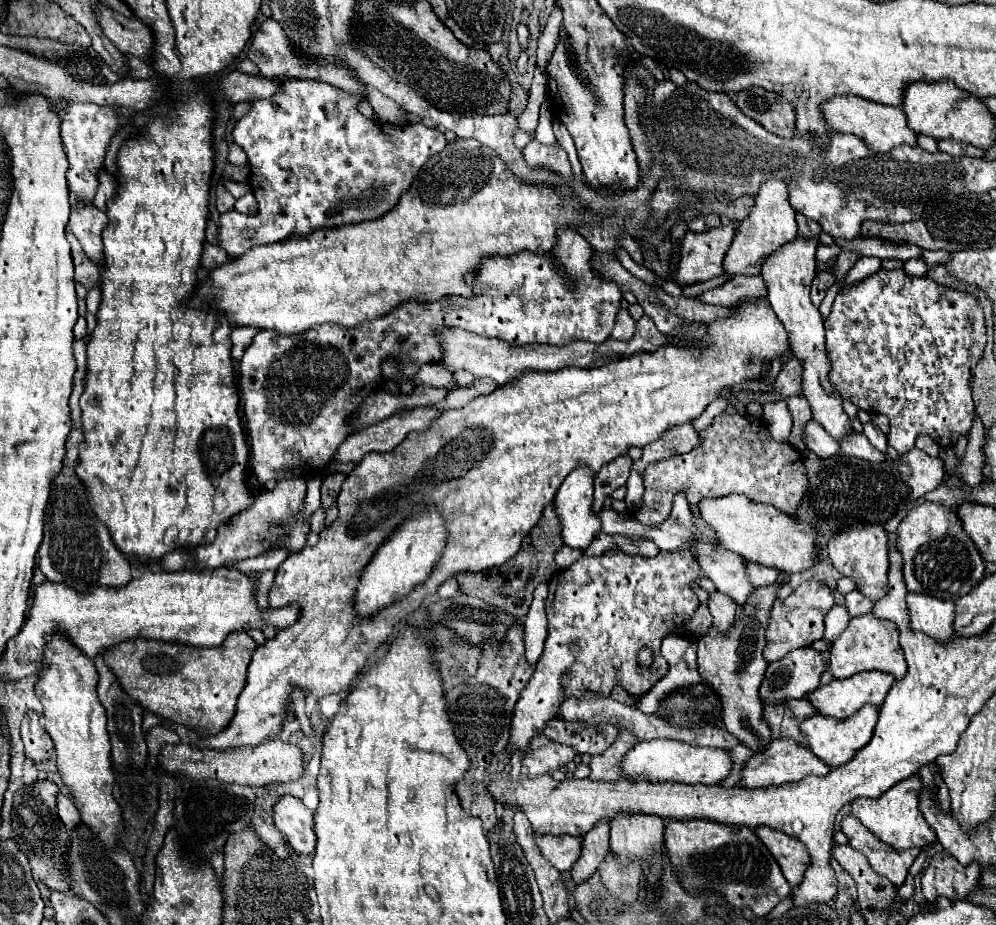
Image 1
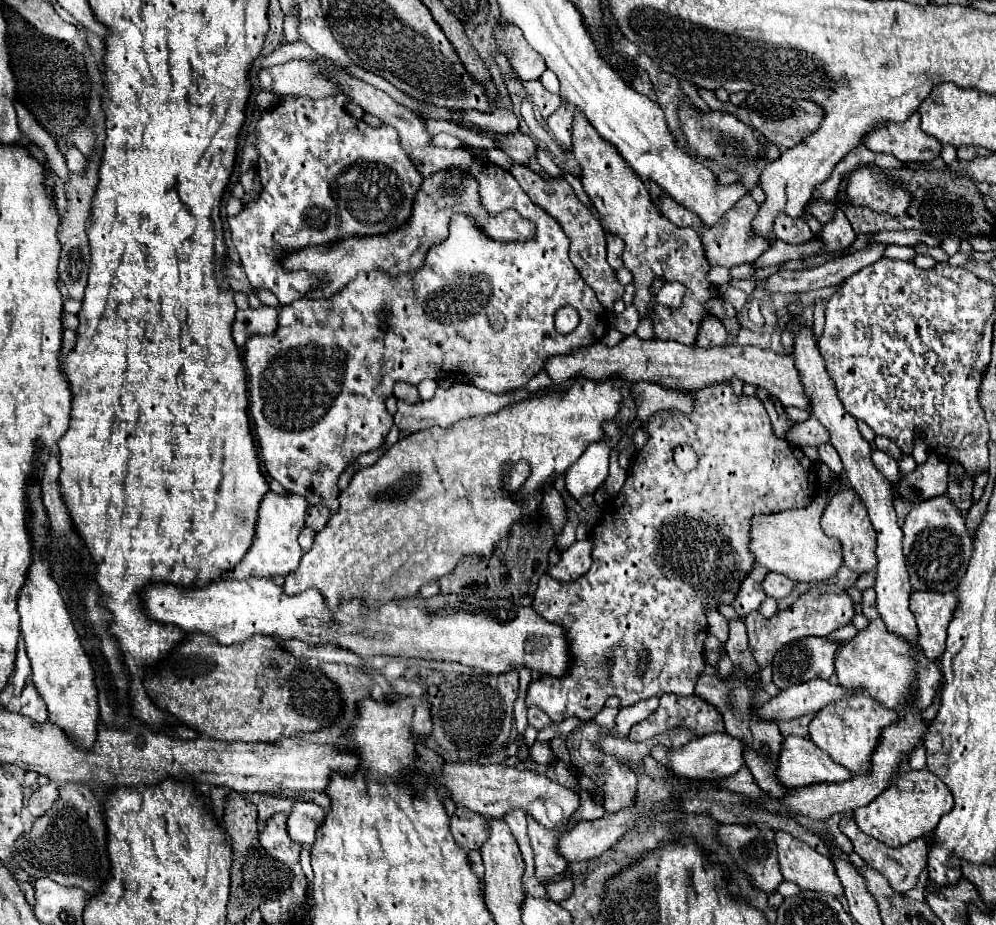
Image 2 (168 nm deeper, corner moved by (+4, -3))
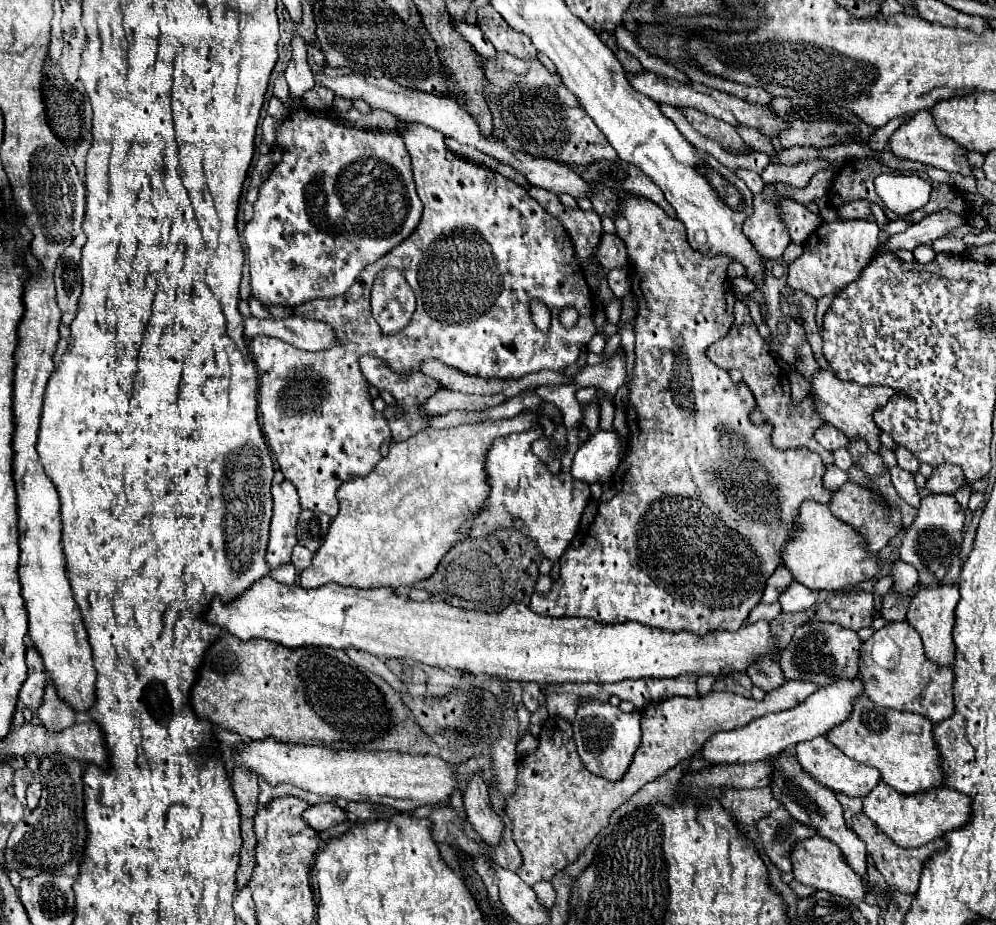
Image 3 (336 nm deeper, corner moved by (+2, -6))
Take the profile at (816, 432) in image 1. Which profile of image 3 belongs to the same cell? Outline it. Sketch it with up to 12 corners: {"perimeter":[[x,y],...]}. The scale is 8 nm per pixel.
{"perimeter":[[838,448],[834,454],[834,464],[840,470],[852,466],[852,458],[846,448]]}

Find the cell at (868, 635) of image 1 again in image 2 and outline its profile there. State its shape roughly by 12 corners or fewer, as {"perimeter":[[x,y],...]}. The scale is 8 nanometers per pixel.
{"perimeter":[[882,619],[842,645],[838,683],[888,709],[928,709],[938,663]]}

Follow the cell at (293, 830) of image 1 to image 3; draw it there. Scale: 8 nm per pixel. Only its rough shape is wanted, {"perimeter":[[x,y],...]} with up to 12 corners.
{"perimeter":[[314,804],[304,812],[304,822],[318,834],[346,820],[334,804]]}

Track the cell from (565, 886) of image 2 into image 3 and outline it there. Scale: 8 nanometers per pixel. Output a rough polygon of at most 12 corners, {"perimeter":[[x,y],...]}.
{"perimeter":[[550,882],[534,886],[540,904],[548,908],[556,902],[556,890]]}

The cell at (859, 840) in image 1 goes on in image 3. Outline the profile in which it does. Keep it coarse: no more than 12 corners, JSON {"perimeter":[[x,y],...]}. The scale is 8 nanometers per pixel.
{"perimeter":[[864,814],[852,830],[892,892],[914,896],[924,860],[944,848],[896,846]]}

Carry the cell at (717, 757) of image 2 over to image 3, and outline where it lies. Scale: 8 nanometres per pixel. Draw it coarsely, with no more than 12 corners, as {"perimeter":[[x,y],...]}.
{"perimeter":[[860,680],[708,738],[708,764],[752,764],[840,724]]}

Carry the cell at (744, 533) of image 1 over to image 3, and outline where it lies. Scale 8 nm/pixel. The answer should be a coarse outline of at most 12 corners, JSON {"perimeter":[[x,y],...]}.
{"perimeter":[[804,502],[782,564],[810,590],[878,572],[852,526]]}

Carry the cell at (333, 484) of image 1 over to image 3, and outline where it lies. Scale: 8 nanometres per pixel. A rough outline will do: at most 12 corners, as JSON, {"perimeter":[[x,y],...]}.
{"perimeter":[[302,510],[298,544],[316,552],[330,518]]}

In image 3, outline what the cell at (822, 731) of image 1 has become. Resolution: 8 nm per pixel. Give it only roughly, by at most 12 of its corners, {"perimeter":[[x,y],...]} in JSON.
{"perimeter":[[866,696],[826,738],[898,792],[942,786],[932,722]]}

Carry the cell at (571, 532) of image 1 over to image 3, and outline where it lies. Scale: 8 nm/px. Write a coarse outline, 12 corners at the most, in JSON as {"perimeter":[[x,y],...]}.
{"perimeter":[[600,430],[578,448],[570,474],[606,482],[620,464],[618,434]]}

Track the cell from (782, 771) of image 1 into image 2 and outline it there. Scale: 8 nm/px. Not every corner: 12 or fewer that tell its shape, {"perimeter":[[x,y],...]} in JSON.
{"perimeter":[[784,737],[778,781],[796,789],[852,779],[810,737]]}

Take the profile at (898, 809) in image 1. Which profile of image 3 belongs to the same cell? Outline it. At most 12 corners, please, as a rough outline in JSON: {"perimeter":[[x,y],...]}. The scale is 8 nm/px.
{"perimeter":[[880,782],[864,814],[918,848],[968,820],[968,796],[944,786],[900,794]]}

